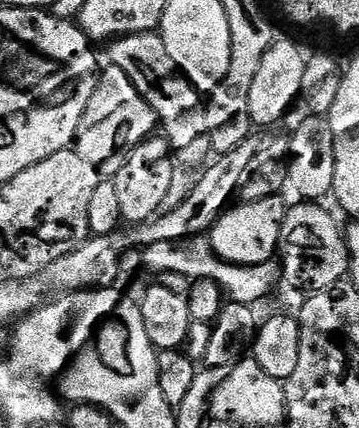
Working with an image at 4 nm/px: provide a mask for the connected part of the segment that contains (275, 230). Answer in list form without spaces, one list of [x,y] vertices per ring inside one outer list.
[[[272,195],[263,201],[237,203],[222,211],[217,223],[208,233],[208,239],[218,258],[239,266],[268,263],[278,254],[281,230],[285,220],[287,203],[281,195]]]

